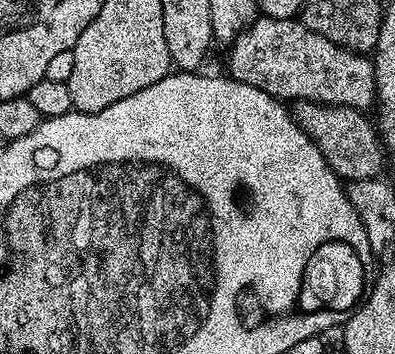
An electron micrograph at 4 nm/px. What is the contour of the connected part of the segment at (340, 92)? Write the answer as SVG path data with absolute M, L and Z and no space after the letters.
M259 17L234 40L229 78L252 85L274 99L351 107L363 113L375 106L378 86L373 62L365 54L337 47L312 33L297 18Z

